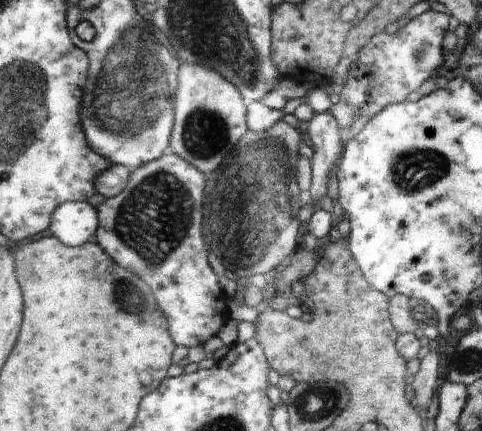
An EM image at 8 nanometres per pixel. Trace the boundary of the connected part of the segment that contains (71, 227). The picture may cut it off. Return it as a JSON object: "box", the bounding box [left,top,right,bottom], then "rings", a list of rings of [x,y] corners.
{"box":[49,202,99,246],"rings":[[[66,202],[55,208],[49,234],[58,237],[66,246],[92,241],[99,227],[97,209],[87,202]]]}

